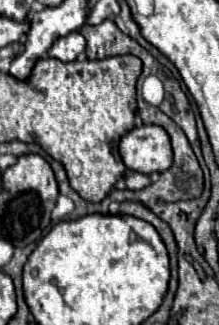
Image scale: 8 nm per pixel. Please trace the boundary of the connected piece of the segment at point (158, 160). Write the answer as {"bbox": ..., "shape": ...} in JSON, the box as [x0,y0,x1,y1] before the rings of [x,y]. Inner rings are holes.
{"bbox":[119,126,173,174],"shape":[[[139,126],[125,134],[119,142],[119,152],[129,170],[141,174],[165,172],[173,164],[171,138],[161,126]]]}

